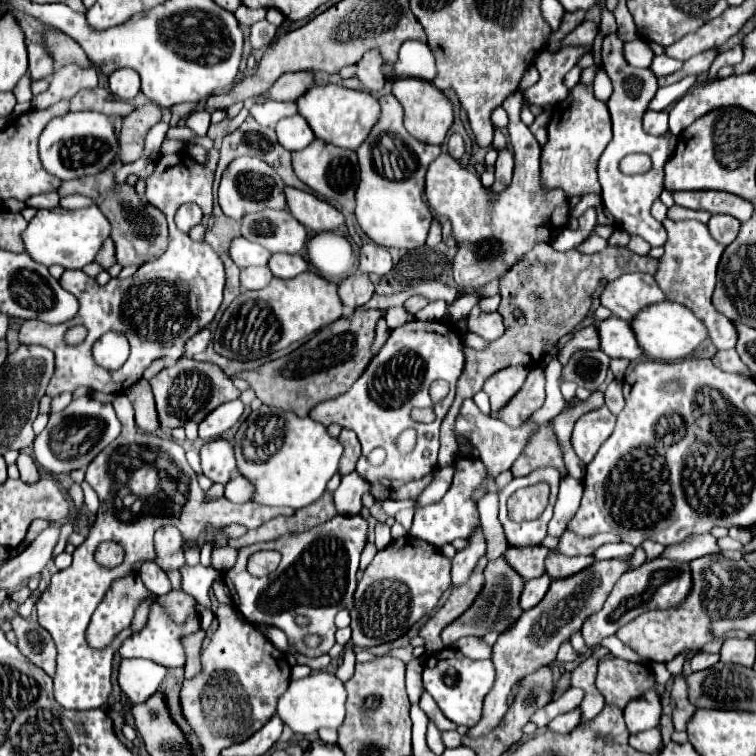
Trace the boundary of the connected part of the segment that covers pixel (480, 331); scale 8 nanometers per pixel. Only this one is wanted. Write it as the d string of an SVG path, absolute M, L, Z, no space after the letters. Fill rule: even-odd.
M472 308L472 312L468 314L468 332L484 336L485 340L493 341L501 336L504 331L503 319L498 312L484 314L482 310Z

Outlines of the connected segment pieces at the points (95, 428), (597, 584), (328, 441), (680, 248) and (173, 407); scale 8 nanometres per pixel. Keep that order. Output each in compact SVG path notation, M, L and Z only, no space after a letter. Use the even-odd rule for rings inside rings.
M76 398L66 406L66 410L50 414L48 426L34 440L34 460L52 474L68 474L76 468L86 468L98 452L120 436L120 428L120 420L112 404L102 404L92 398Z
M602 560L602 562L594 562L592 570L584 570L584 574L576 574L576 578L568 578L568 582L552 582L544 600L536 608L522 612L522 616L498 636L494 644L494 652L492 652L496 682L494 682L494 688L484 698L484 710L482 710L480 722L468 732L470 738L486 736L500 724L500 720L504 718L508 710L506 698L514 682L554 662L560 644L566 638L570 638L574 630L580 630L588 616L592 616L596 610L600 610L600 606L604 606L604 598L608 598L612 586L620 578L620 574L626 570L628 570L628 562Z
M260 406L260 410L254 410L240 424L234 436L234 452L240 474L246 474L246 478L256 486L254 502L298 510L316 502L324 494L328 480L338 472L342 444L338 438L328 434L324 424L310 416L302 418L288 410ZM246 442L254 448L252 458L244 452Z
M666 220L664 228L668 232L668 240L664 244L664 256L660 258L660 268L654 276L656 282L668 294L668 300L688 306L708 326L710 340L714 342L714 346L718 350L734 348L738 342L736 326L732 322L728 322L728 318L724 318L722 314L716 314L714 306L710 302L714 284L716 284L716 266L724 252L724 244L716 242L710 236L708 226L702 222L696 222L696 220L684 220L684 222Z
M184 356L174 366L168 366L162 372L158 372L150 380L150 386L154 390L156 410L158 410L158 420L162 430L172 430L172 428L184 426L186 422L198 424L220 404L236 400L240 396L240 390L216 364L196 362Z

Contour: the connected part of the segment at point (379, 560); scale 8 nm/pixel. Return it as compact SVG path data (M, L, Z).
M412 536L392 540L374 556L358 582L354 608L350 610L354 644L360 648L372 648L406 636L422 616L436 608L444 590L450 588L450 566L452 562L426 542Z

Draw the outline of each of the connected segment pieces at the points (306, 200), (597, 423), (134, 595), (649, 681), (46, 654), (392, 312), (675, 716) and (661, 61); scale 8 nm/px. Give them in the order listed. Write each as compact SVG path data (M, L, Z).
M286 188L284 194L286 194L288 210L300 224L304 224L304 228L318 234L326 230L338 230L340 226L344 226L342 212L338 212L328 202L316 198L314 194L296 188Z
M608 406L589 412L589 416L580 418L574 428L574 450L584 464L590 464L596 456L602 442L612 434L616 424L616 416L608 410Z
M138 574L136 578L124 578L116 582L116 586L112 586L112 590L108 592L108 598L104 598L104 604L96 608L90 626L86 630L86 636L114 638L120 630L130 626L134 608L146 594L148 590L142 586Z
M604 658L598 662L596 688L604 696L606 704L626 708L630 700L642 698L644 692L656 690L660 696L664 694L664 686L660 686L648 664L626 662L620 658Z
M16 616L12 620L12 630L16 634L18 650L46 674L56 674L56 646L52 636L34 620Z
M398 306L398 308L388 308L386 310L386 322L388 322L388 328L398 328L406 322L414 320L414 314L410 314L404 306Z
M676 676L674 686L672 686L672 720L674 720L674 728L676 730L686 730L686 726L688 726L690 718L694 716L694 712L696 712L696 706L692 706L688 702L684 676Z
M660 54L660 56L654 56L650 70L652 70L656 76L668 76L668 74L672 74L672 72L682 70L682 66L684 66L682 60L674 60L674 58L668 58L666 54Z

